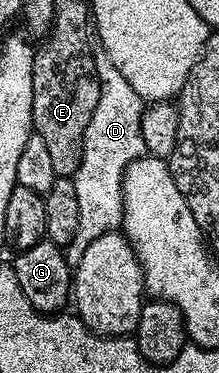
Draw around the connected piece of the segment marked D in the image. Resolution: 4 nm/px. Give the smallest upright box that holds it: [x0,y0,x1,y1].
[64,51,147,266]

